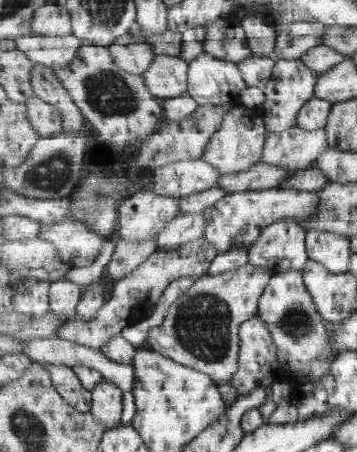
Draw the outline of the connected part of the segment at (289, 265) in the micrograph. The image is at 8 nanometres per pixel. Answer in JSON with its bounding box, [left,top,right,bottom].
[249,218,310,275]

